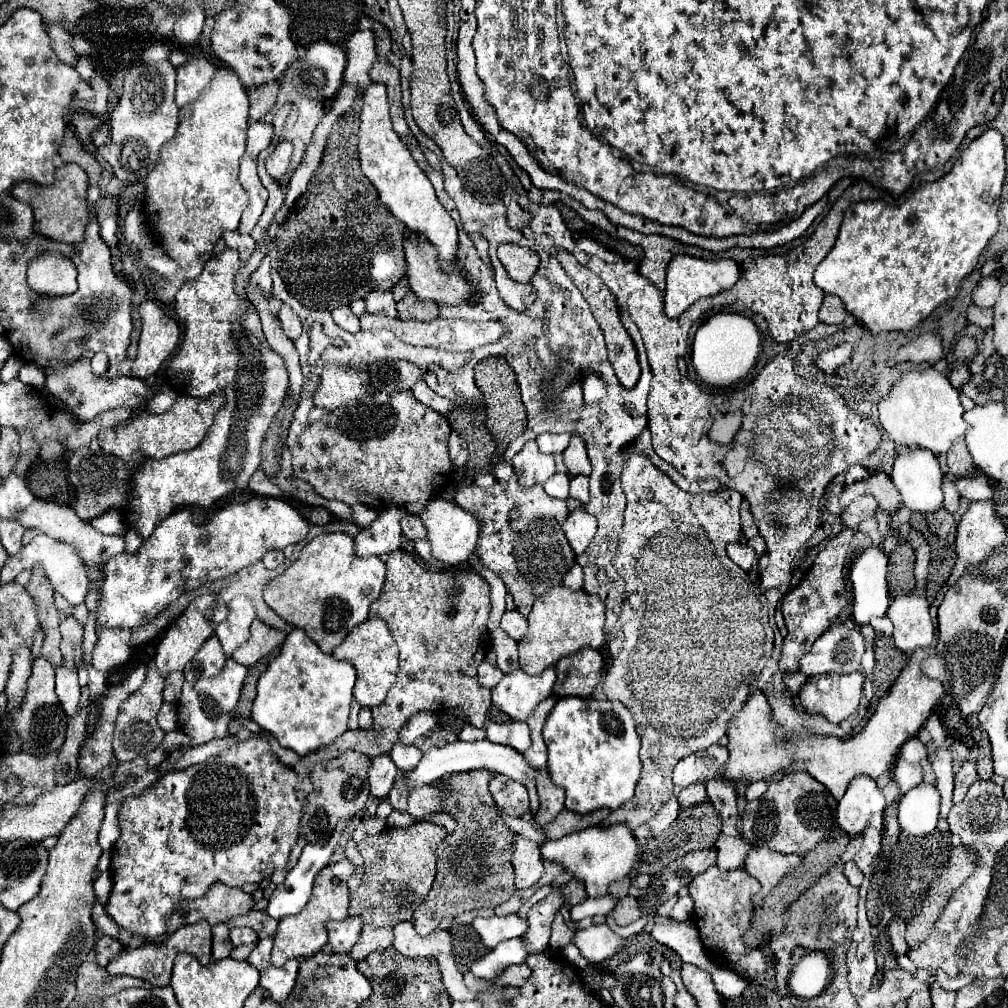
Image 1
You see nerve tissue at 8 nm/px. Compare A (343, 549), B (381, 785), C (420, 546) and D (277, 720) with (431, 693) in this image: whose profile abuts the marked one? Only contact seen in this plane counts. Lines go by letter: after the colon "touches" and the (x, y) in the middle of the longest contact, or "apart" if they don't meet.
A: touches (381, 590)
B: touches (379, 755)
C: touches (419, 558)
D: touches (326, 746)

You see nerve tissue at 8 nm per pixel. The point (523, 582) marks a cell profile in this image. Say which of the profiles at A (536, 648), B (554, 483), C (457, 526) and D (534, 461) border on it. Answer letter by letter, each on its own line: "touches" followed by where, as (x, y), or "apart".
A: touches (541, 594)
B: touches (552, 495)
C: touches (475, 519)
D: touches (524, 487)

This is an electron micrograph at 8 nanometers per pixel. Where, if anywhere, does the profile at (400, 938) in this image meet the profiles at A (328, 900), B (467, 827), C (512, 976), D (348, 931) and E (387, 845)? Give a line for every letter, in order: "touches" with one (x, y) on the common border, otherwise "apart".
A: apart
B: touches (419, 933)
C: apart
D: apart
E: touches (395, 926)

